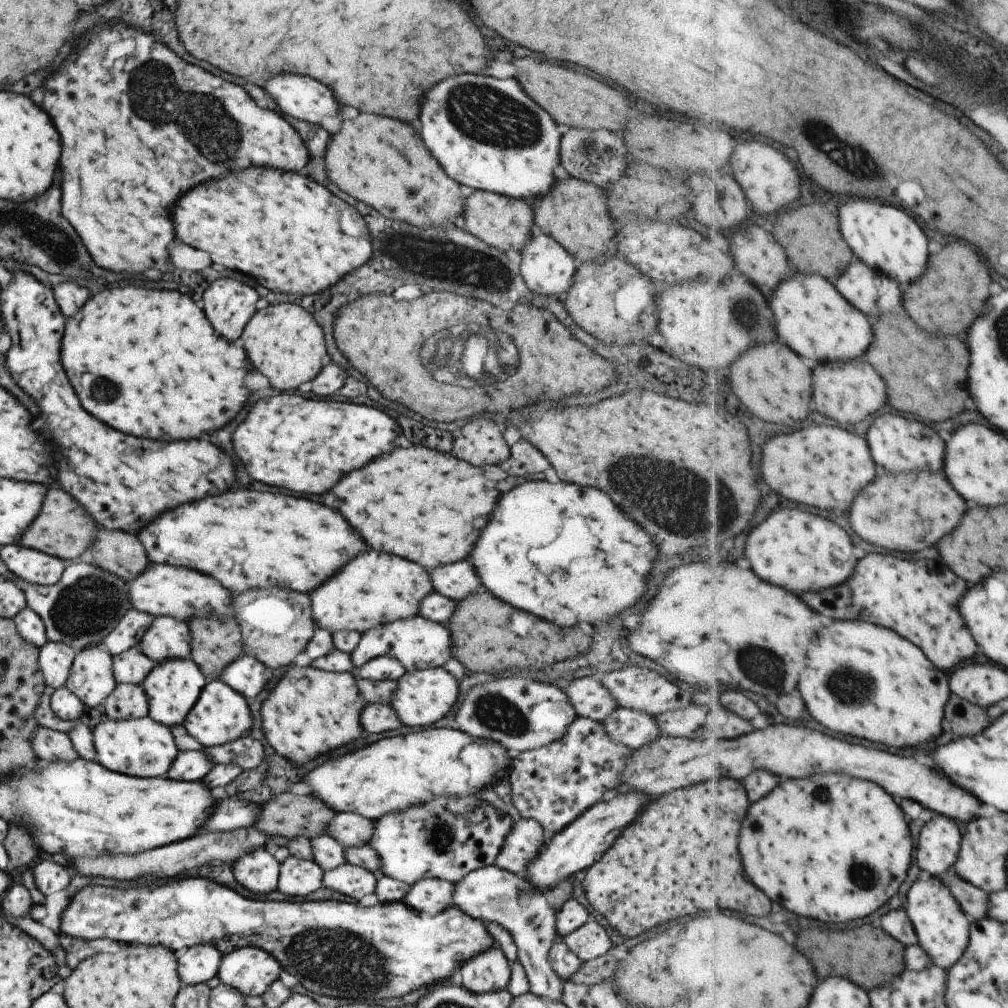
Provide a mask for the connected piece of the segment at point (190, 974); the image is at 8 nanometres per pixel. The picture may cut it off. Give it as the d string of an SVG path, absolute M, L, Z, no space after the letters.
M195 945L176 960L181 984L204 983L218 974L222 954L211 945Z

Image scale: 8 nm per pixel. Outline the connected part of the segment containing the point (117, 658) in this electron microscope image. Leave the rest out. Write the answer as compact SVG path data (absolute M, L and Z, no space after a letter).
M131 647L121 654L113 655L112 675L116 683L133 683L140 685L146 674L153 668L154 662L149 660L137 647Z

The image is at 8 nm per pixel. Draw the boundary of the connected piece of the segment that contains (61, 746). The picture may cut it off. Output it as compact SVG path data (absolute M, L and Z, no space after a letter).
M38 726L32 736L31 746L39 760L71 762L79 758L67 733L52 731L45 727Z

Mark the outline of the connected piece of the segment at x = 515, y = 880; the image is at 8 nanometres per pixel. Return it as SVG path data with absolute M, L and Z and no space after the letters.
M494 864L481 867L466 874L459 882L456 882L453 889L452 904L462 913L474 918L475 920L499 924L510 934L514 945L516 946L516 960L521 964L528 980L529 993L548 998L551 1001L561 1001L562 981L551 968L547 958L550 946L557 938L554 929L554 910L552 906L545 901L543 893L534 889L523 876L507 872L497 868Z

